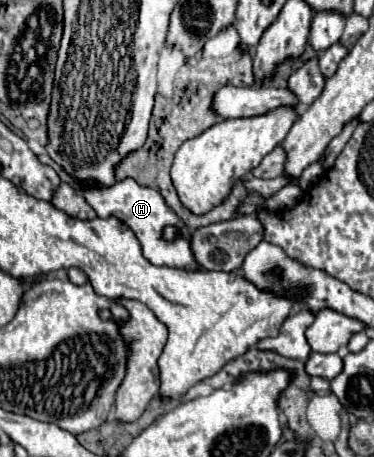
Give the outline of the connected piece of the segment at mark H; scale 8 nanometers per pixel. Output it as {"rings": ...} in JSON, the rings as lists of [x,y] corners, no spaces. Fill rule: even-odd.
{"rings":[[[40,155],[40,161],[42,163],[48,163],[56,169],[56,173],[60,175],[62,181],[66,181],[68,185],[72,185],[74,189],[80,189],[84,199],[88,201],[88,205],[98,213],[100,219],[106,219],[106,217],[116,217],[120,219],[134,235],[136,239],[140,241],[142,245],[142,251],[144,251],[144,257],[150,259],[154,265],[168,265],[168,267],[182,267],[182,269],[200,269],[194,255],[192,255],[192,249],[190,249],[190,235],[186,233],[184,229],[184,223],[166,207],[162,195],[150,187],[140,187],[134,179],[126,179],[126,181],[120,181],[120,183],[114,183],[112,187],[104,189],[104,187],[80,187],[78,181],[74,181],[66,171],[62,171],[48,155]],[[166,225],[176,225],[180,229],[180,237],[174,239],[174,241],[164,241],[162,239],[162,229]]]}

